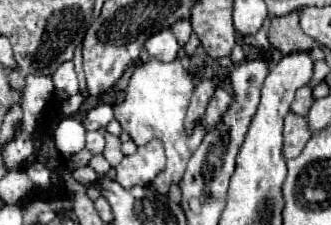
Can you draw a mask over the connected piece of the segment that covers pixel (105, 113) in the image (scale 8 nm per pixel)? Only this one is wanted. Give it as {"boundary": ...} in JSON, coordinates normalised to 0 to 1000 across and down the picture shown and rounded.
{"boundary":[[[293,467],[287,484],[275,484],[263,502],[257,529],[257,573],[281,582],[281,573],[311,573],[329,538],[341,529],[341,484],[329,467]]]}

